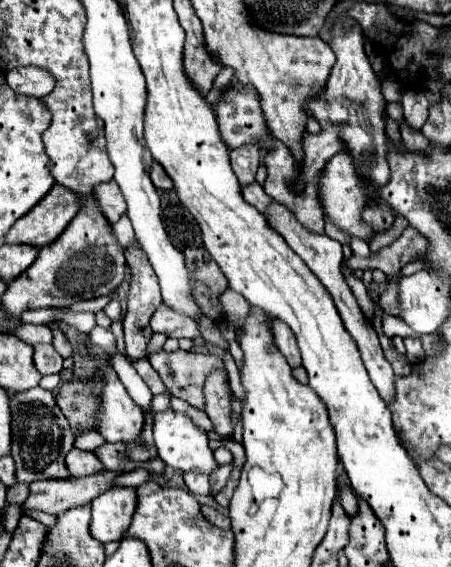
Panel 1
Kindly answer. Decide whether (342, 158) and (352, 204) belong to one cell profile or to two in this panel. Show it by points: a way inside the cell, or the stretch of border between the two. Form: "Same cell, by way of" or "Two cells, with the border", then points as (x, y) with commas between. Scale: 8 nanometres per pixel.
Same cell, by way of (333, 178)

